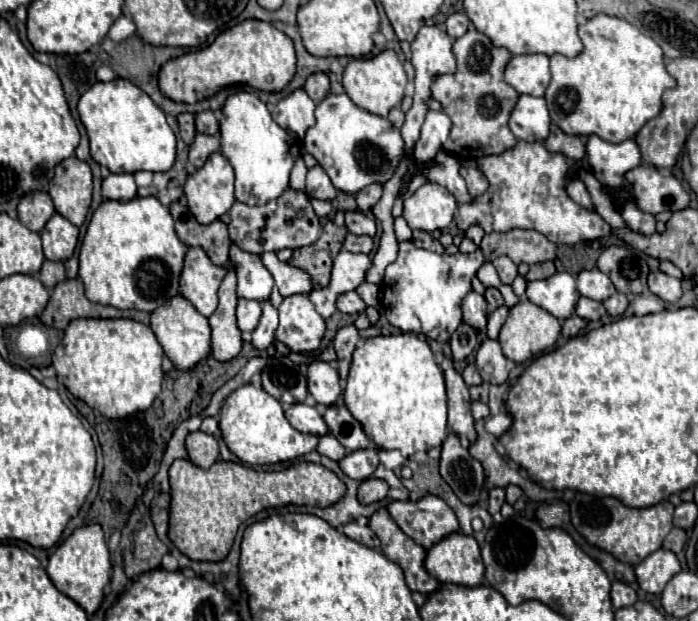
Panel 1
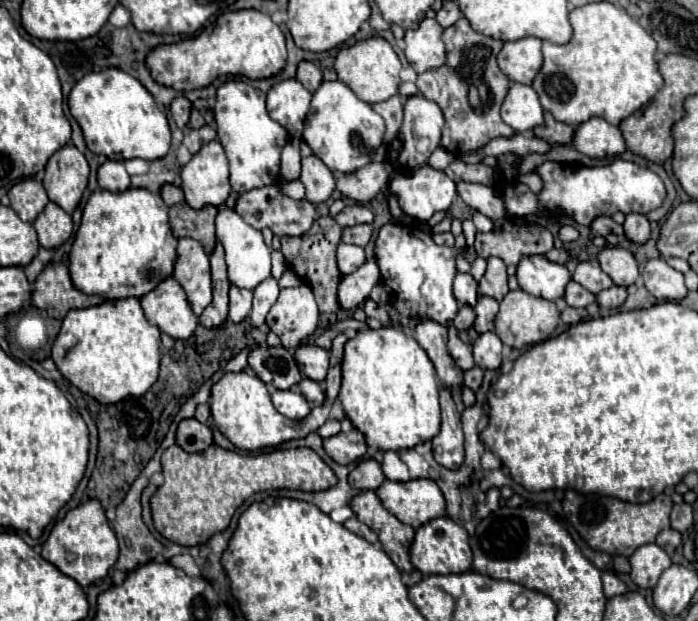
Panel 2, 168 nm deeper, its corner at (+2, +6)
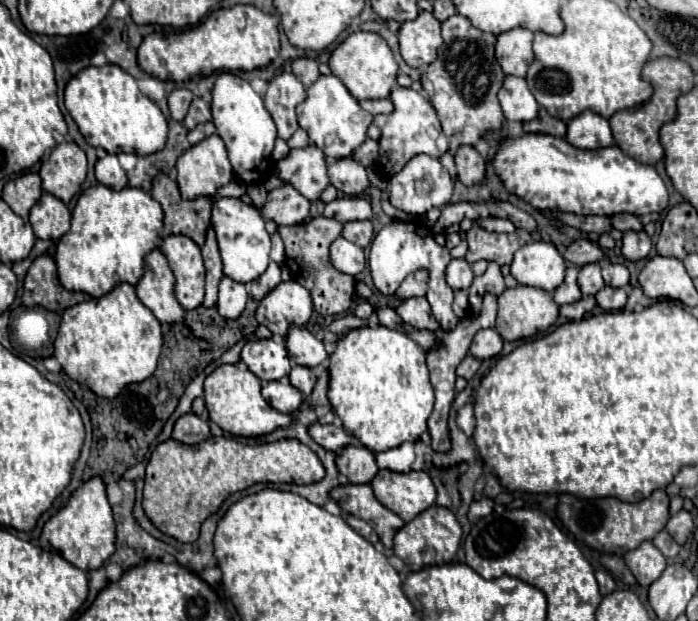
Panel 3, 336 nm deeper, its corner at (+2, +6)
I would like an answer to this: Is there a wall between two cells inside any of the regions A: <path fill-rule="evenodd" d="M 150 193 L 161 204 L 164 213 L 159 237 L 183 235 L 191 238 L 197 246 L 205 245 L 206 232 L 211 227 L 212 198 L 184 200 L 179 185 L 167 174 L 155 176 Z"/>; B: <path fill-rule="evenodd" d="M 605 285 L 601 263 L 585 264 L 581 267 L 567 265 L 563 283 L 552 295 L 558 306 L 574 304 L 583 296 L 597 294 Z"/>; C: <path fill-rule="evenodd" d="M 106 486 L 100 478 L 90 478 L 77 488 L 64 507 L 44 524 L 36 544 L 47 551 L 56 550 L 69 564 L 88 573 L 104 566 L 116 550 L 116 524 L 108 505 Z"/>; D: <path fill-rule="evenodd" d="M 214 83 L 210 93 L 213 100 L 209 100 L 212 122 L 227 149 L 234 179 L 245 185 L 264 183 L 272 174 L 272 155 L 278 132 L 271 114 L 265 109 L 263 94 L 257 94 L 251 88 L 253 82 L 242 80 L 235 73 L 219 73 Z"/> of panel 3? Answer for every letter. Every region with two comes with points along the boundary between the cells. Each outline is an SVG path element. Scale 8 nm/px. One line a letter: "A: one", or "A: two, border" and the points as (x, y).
A: one
B: two, border (578, 267), (577, 283), (583, 295)
C: one
D: one

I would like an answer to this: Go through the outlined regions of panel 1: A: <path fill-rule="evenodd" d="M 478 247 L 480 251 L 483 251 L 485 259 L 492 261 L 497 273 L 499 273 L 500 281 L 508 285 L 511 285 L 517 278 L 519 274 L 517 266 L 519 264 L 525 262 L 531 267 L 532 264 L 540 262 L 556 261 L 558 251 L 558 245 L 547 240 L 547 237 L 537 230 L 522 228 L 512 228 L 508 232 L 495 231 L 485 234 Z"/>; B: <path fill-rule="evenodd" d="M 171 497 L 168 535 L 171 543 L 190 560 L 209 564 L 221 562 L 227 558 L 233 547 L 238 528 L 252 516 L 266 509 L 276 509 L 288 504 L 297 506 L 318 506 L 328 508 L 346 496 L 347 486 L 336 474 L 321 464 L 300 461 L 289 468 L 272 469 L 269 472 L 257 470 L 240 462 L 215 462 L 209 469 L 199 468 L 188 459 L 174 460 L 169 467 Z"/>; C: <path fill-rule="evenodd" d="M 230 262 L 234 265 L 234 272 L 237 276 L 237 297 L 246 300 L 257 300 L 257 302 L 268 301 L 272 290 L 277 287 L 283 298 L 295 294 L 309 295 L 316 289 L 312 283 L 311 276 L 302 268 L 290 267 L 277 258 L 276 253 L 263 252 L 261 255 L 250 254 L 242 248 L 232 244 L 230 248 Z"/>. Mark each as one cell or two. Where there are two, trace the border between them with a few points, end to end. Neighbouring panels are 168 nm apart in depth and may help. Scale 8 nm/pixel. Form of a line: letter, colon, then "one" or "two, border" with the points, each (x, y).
A: two, border (492, 261), (498, 255), (507, 255), (518, 264)
B: one
C: two, border (260, 255), (262, 265), (272, 275), (275, 286)

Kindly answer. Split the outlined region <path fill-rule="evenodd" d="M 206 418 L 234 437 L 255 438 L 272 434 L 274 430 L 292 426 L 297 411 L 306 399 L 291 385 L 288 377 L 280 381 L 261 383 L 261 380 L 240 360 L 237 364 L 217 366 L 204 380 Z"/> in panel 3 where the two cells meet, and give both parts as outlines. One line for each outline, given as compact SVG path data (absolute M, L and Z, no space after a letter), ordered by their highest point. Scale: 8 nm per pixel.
M240 360L237 364L217 366L204 380L206 418L234 437L255 438L292 426L294 417L275 410L263 398L261 380Z
M288 377L280 381L266 382L262 385L262 396L275 410L283 414L295 415L302 408L306 399L291 385Z

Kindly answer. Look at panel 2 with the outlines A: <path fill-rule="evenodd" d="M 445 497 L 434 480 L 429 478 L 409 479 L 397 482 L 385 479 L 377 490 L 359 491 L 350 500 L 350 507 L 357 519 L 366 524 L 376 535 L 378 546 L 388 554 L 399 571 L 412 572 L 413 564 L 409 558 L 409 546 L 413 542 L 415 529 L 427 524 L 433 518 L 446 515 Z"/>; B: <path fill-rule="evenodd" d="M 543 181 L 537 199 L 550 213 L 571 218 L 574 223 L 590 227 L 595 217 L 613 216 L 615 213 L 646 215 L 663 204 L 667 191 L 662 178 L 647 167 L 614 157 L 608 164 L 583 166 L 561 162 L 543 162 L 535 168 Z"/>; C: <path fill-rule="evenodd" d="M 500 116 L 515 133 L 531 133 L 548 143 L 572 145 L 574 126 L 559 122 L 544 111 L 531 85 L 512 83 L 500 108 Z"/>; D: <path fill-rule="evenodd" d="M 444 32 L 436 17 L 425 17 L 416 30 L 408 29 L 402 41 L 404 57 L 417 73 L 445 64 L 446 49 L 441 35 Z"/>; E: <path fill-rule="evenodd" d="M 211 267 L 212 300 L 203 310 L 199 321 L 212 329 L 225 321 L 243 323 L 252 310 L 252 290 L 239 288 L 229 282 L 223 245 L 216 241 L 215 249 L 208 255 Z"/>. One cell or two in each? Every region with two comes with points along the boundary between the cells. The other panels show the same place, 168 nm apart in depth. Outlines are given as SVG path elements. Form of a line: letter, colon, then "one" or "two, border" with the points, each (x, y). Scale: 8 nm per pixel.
A: two, border (374, 491), (380, 502), (387, 509), (414, 529)
B: one
C: two, border (544, 111), (543, 121), (530, 132)
D: one
E: two, border (231, 284), (228, 290), (228, 320)

